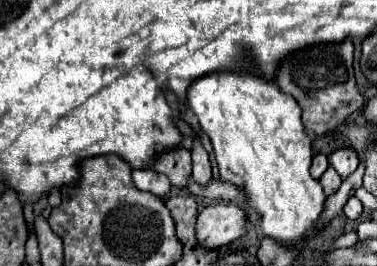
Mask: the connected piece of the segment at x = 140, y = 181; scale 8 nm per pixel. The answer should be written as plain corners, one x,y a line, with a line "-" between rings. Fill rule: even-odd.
135,169
133,171
133,181
141,191
149,191
153,195
165,197
171,189
171,183
165,175
153,171
153,169

